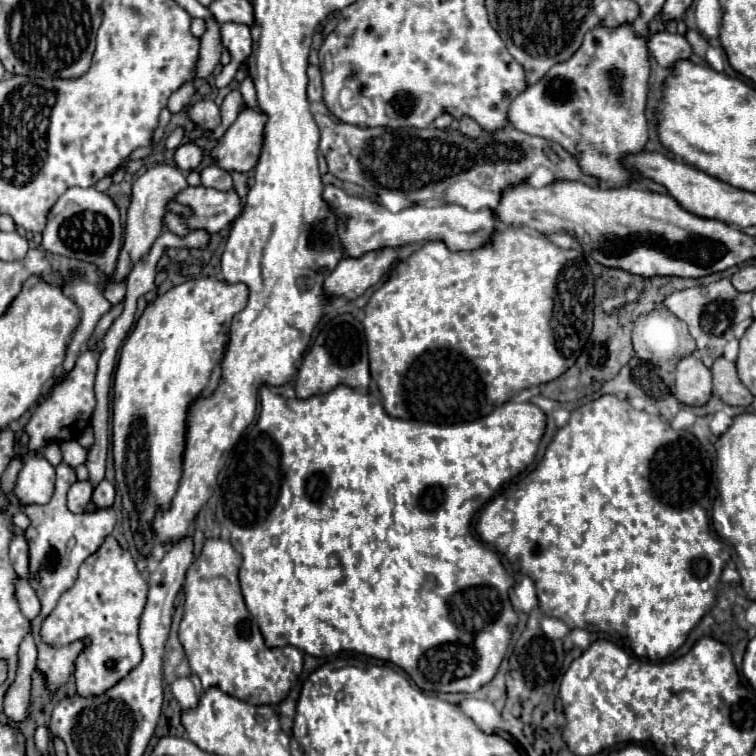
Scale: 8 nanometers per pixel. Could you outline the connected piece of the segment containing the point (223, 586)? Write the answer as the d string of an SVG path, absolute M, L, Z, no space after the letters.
M208 538L204 542L202 554L190 564L184 580L184 616L180 622L180 642L190 662L190 670L198 674L202 680L202 688L218 686L222 692L246 700L250 704L278 704L286 698L288 690L296 682L302 672L302 652L298 648L288 645L285 647L268 648L257 625L248 618L250 612L246 610L240 584L238 584L238 568L242 564L242 556L234 550L230 540L224 538Z

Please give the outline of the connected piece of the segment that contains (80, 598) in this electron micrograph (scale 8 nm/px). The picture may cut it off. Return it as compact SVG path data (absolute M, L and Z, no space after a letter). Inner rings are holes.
M108 536L106 542L102 544L102 548L84 560L84 564L80 566L78 580L74 582L74 586L70 590L66 590L62 594L58 606L44 620L42 638L50 646L66 646L76 640L88 640L88 648L84 648L78 654L76 668L74 668L76 686L78 686L80 696L98 696L98 694L106 692L118 680L122 680L132 668L136 668L140 664L142 646L138 642L138 624L140 624L140 616L142 616L142 610L146 604L146 592L148 592L146 580L140 576L132 554L128 550L120 548L112 536Z

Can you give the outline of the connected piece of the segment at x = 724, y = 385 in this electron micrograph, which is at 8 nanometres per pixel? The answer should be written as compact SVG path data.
M718 358L712 364L712 378L714 378L714 394L730 404L730 406L750 406L754 396L750 390L738 380L734 362L728 362L726 358Z

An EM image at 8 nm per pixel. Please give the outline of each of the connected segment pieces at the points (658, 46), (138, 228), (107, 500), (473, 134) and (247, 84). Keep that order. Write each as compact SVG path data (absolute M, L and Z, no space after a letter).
M672 32L650 34L648 36L648 50L658 60L658 64L666 70L672 70L674 64L680 60L690 60L694 54L690 42L684 36L672 34Z
M156 164L148 168L142 176L132 186L132 202L128 208L128 218L126 218L126 232L124 232L124 246L120 250L118 258L118 268L116 268L116 280L126 280L130 274L130 268L150 250L150 244L156 240L158 232L162 232L162 216L164 216L164 206L166 200L170 200L176 192L184 190L186 176L168 164Z
M102 480L92 494L92 500L98 508L110 508L114 504L114 498L116 498L116 488L108 480Z
M462 116L460 118L460 128L458 128L464 136L470 136L470 138L478 138L480 134L482 134L482 128L480 128L480 124L474 120L474 118L470 118L470 116Z
M250 76L240 84L240 94L242 94L242 102L246 108L256 108L256 90L254 90L254 82L250 80Z

